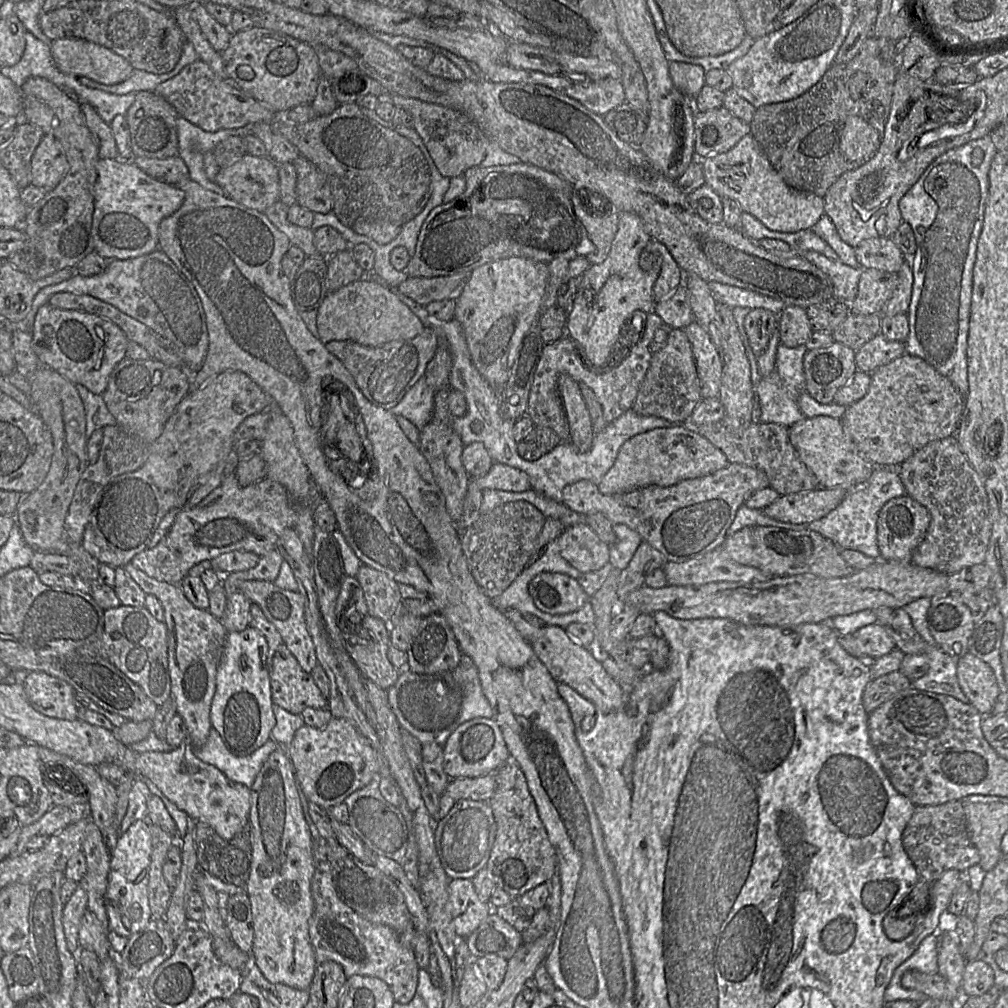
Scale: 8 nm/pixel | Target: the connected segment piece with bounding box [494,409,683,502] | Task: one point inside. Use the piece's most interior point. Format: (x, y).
(564, 465)

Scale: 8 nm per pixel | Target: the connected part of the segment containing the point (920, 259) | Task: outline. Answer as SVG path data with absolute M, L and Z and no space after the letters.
M990 135L948 150L929 164L917 182L899 201L902 220L909 223L916 241L915 254L911 258L906 258L911 262L913 285L907 311L909 334L904 342L905 353L930 364L949 379L964 398L968 392L966 350L972 273L989 190L988 173L996 153L997 149Z

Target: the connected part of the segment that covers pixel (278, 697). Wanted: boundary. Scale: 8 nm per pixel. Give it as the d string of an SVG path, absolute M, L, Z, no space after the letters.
M283 643L270 664L270 685L273 704L292 714L301 714L308 707L327 707L328 698L322 695L311 673L301 668Z

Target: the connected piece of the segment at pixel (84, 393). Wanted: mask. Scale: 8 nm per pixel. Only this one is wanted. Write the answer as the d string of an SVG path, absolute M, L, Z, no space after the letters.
M75 384L75 386L82 399L86 413L87 438L97 428L116 425L116 420L108 410L101 394L94 394L81 384Z

